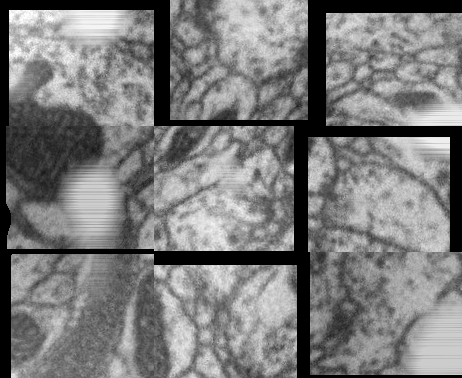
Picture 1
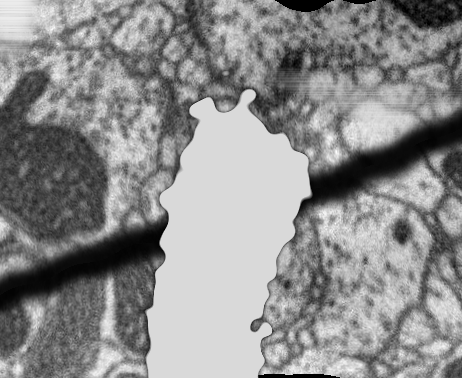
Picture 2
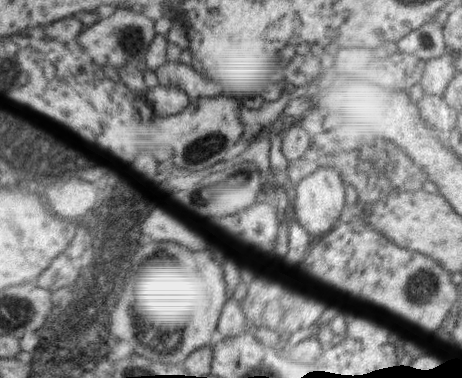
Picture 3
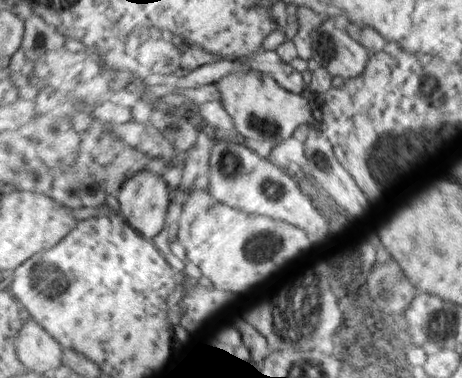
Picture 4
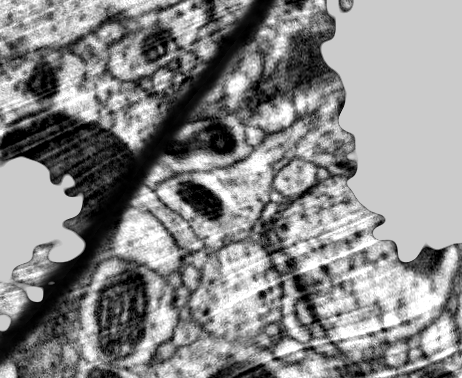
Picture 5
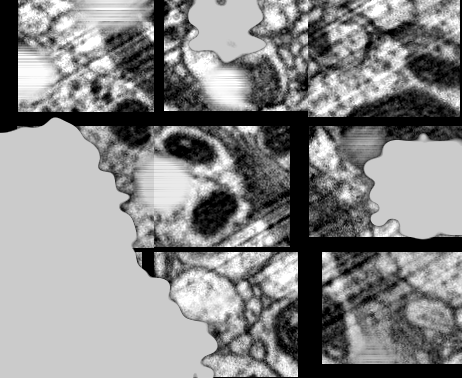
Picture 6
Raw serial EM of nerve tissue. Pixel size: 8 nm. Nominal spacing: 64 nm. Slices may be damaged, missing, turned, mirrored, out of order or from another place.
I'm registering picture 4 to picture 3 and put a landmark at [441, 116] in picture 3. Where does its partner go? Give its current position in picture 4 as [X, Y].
[8, 116]

